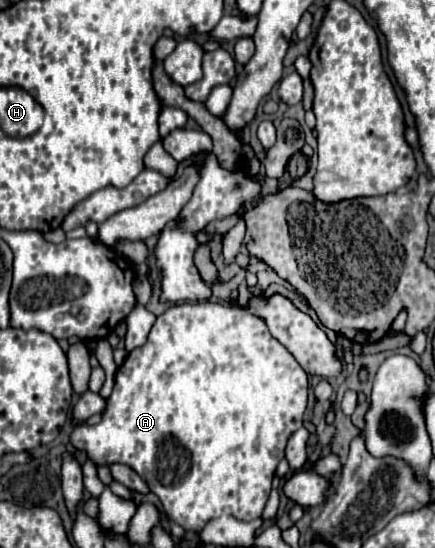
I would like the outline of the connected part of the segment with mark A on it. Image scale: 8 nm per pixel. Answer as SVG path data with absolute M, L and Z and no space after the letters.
M196 302L196 304L176 304L170 306L164 314L156 318L156 324L150 330L148 342L128 354L124 364L116 372L114 390L108 398L102 422L96 426L74 426L70 432L70 442L76 450L82 450L96 466L110 466L110 464L126 464L132 470L136 470L144 482L150 486L150 490L158 496L162 510L168 514L168 518L176 524L180 524L184 530L200 532L206 522L220 514L232 514L236 520L254 520L262 516L262 510L266 506L272 478L276 472L278 462L284 458L284 448L294 430L302 426L302 416L306 412L308 404L308 374L302 370L302 366L296 362L296 358L270 334L266 322L242 308L226 308L216 302Z

